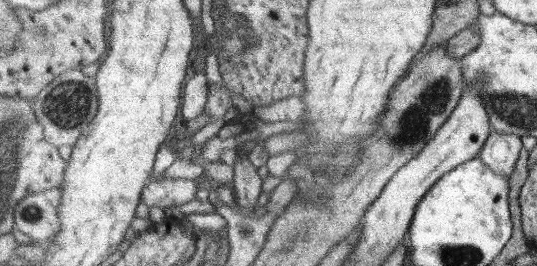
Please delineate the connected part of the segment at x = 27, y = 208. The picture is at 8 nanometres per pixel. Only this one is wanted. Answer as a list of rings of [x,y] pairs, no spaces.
[[[62,187],[50,191],[28,195],[16,206],[16,228],[26,233],[32,240],[45,244],[47,239],[55,237],[60,228],[60,198]]]

